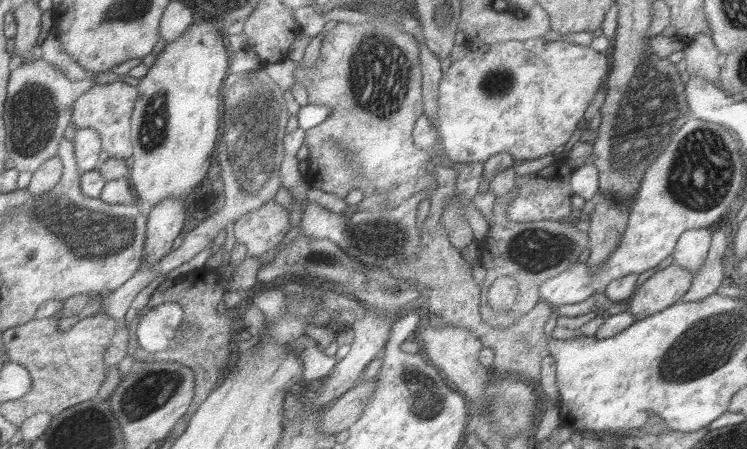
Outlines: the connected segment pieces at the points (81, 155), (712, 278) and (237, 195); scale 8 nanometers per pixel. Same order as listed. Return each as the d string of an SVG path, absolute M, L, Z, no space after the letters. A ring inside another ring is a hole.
M83 128L77 130L75 134L75 146L77 146L77 158L79 158L79 166L81 166L81 174L87 170L99 170L103 166L101 162L101 152L103 148L103 136L99 130L93 128Z
M719 226L711 228L711 248L705 256L705 262L693 276L691 288L681 296L681 302L697 302L705 296L715 294L717 286L725 278L723 274L723 254L727 254L727 248L731 246L731 234L721 230Z
M265 68L255 70L255 72L245 72L245 74L231 74L227 78L227 84L223 88L223 102L225 102L225 112L223 112L223 142L219 142L219 160L223 166L223 180L225 180L225 198L227 204L217 212L211 214L189 234L185 236L185 242L179 250L171 252L165 256L159 264L145 268L143 272L139 270L127 284L123 284L117 292L107 292L107 296L101 294L103 302L103 314L113 316L119 322L119 332L107 352L107 368L117 366L125 356L129 356L129 338L133 332L127 326L127 316L135 310L135 300L137 296L149 288L159 276L167 276L171 270L183 266L185 262L193 260L197 254L201 254L213 240L217 238L219 232L223 232L231 222L237 224L247 214L253 214L267 206L269 202L277 200L279 188L283 184L283 176L255 176L255 168L283 168L283 162L287 158L287 122L289 122L289 108L285 100L285 90L277 86L277 82L267 74Z

